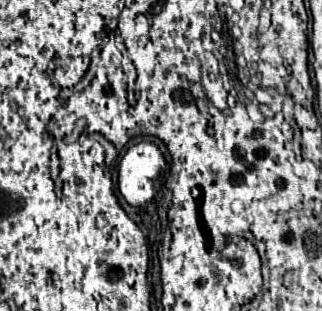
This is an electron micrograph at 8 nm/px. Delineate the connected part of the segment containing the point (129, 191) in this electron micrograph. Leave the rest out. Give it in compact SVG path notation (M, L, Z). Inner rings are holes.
M152 142L128 148L118 166L118 192L130 206L144 206L160 188L160 172L166 166L162 152Z

